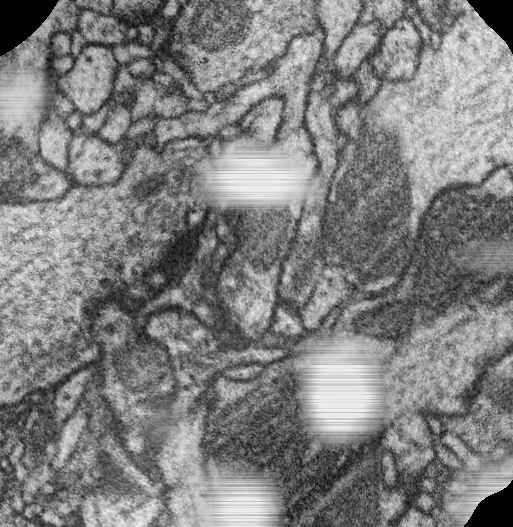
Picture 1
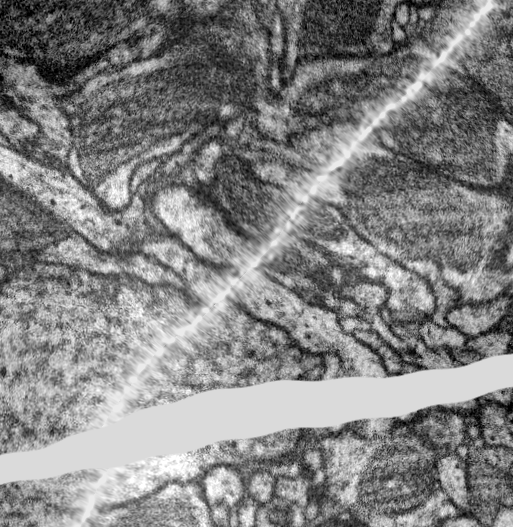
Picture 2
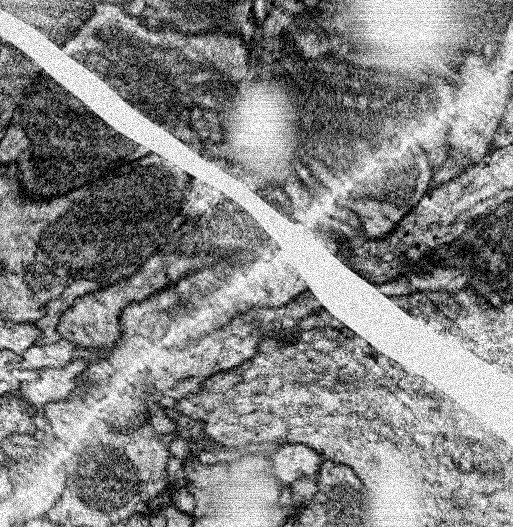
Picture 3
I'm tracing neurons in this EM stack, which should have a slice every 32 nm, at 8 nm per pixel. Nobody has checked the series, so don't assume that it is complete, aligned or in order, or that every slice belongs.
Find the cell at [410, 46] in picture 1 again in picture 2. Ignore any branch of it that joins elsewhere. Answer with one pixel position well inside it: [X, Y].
[474, 321]

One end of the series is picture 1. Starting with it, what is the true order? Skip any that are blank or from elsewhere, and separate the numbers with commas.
1, 3, 2

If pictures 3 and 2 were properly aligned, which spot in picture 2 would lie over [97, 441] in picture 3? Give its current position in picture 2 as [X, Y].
[401, 444]

